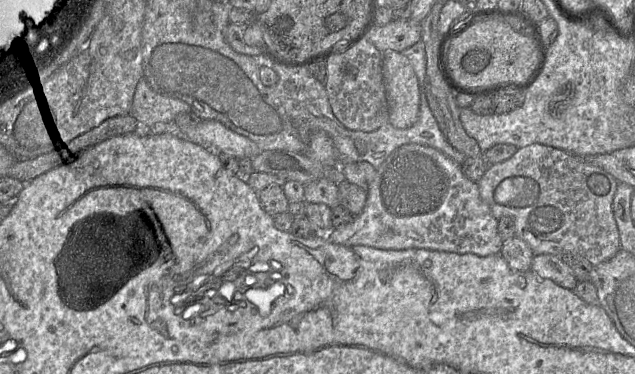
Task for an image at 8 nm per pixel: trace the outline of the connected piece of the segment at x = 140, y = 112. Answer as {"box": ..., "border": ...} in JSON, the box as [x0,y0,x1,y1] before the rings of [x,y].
{"box":[129,78,190,128],"border":[[[142,78],[137,84],[129,114],[143,128],[150,128],[154,125],[171,125],[178,115],[190,112],[188,103],[154,91]]]}

